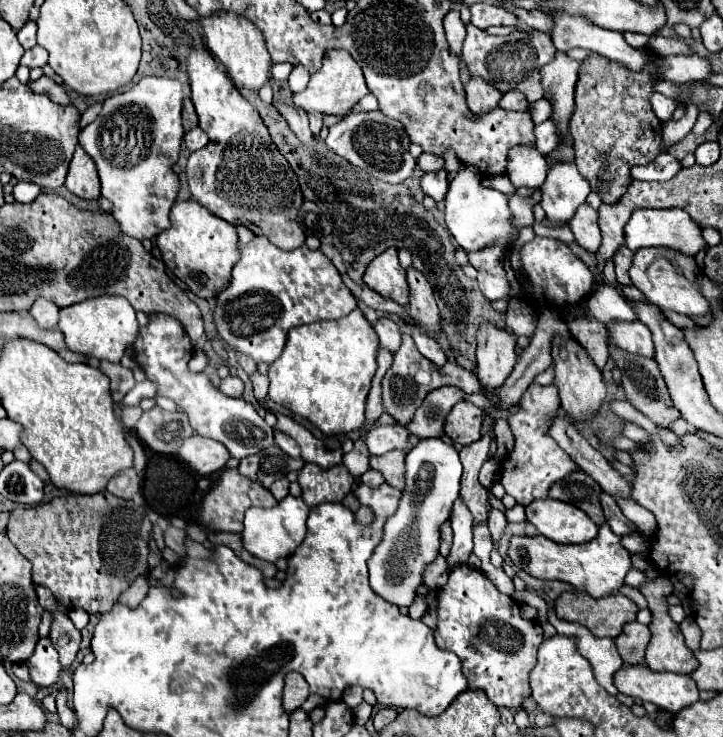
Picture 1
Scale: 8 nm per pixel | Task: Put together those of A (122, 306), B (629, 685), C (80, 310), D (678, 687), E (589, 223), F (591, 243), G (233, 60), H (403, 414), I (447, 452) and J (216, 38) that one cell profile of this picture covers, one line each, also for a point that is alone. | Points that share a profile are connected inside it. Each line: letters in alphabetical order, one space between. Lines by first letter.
A C
B D
E F
G J
H
I

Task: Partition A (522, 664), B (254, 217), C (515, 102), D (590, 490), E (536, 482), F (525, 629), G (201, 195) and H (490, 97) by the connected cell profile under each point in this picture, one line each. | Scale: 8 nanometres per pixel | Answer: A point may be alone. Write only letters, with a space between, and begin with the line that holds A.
A F
B G
C
D
E
H

